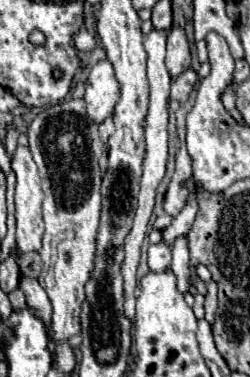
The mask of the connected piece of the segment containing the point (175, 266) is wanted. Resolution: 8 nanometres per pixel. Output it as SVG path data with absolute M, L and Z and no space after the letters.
M182 235L174 241L174 259L172 259L172 271L178 277L178 287L182 293L190 287L190 265L188 265L188 237Z

